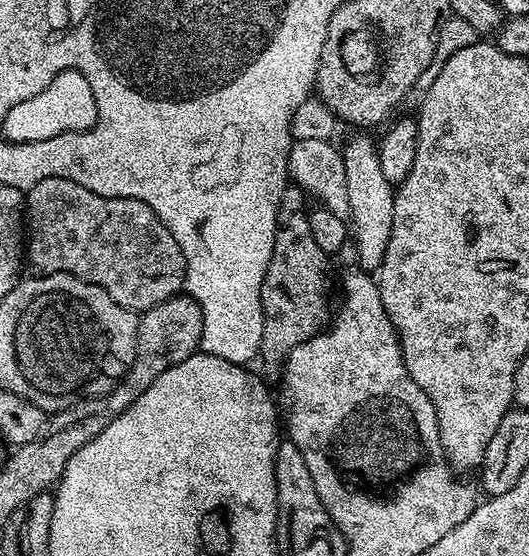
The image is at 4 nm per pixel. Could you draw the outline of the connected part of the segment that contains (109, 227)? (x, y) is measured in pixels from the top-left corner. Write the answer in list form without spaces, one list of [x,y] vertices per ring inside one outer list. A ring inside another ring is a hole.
[[[48,178],[39,180],[23,198],[27,211],[27,262],[41,274],[70,274],[95,284],[123,308],[144,312],[180,295],[185,285],[185,257],[175,244],[175,236],[161,223],[159,216],[139,200],[104,198],[75,180]]]

